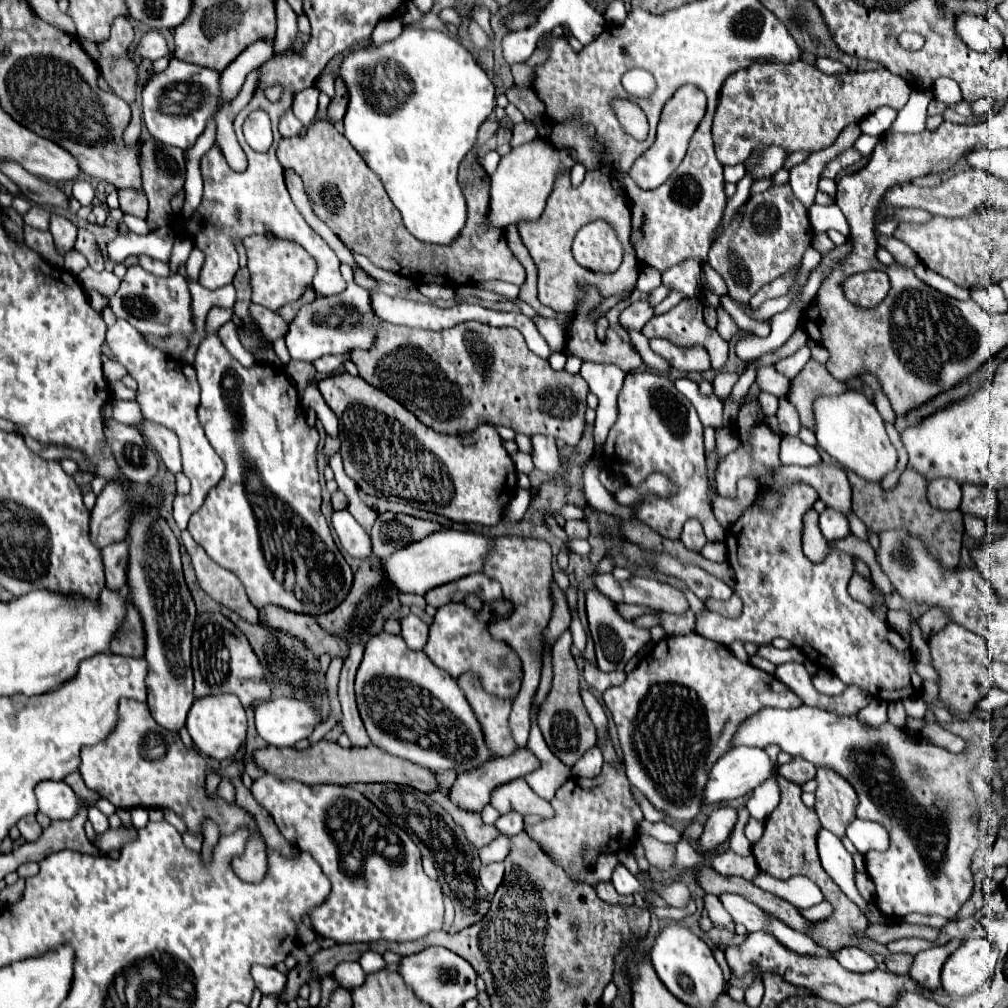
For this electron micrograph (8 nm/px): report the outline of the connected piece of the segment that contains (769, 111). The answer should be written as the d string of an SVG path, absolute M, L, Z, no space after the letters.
M803 60L791 62L791 64L757 62L749 66L747 70L737 72L735 76L731 74L721 88L717 112L713 118L715 152L721 164L735 166L745 162L751 150L759 144L781 146L791 152L821 150L831 146L845 126L853 122L861 122L863 118L873 114L877 108L891 106L895 110L901 110L907 104L909 94L911 94L911 86L901 76L891 74L887 68L879 68L873 72L847 72L847 74L827 76Z

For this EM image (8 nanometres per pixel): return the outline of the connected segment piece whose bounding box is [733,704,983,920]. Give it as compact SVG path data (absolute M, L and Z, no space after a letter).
M799 706L795 710L777 710L777 708L769 708L769 710L761 710L759 714L747 718L747 722L743 722L743 726L739 728L739 734L735 734L733 738L733 746L755 746L755 748L765 748L769 744L777 744L783 752L789 752L791 756L801 756L805 760L809 760L811 764L819 766L819 768L831 768L833 772L837 772L839 776L843 776L857 792L857 798L859 798L859 804L857 804L857 818L867 818L867 820L875 820L879 822L881 826L887 828L889 832L889 848L885 852L867 852L865 854L865 868L867 868L867 874L871 876L875 888L877 888L877 906L879 910L889 916L889 918L903 918L911 912L919 912L919 914L939 914L939 916L945 916L945 918L955 918L957 910L961 908L961 904L965 904L973 892L973 874L969 870L971 866L971 856L975 854L975 850L981 846L983 842L983 832L979 830L979 812L977 812L977 802L975 802L975 794L971 792L969 788L969 780L967 780L967 774L971 772L971 764L969 764L969 756L967 756L967 750L961 752L961 754L953 754L941 746L935 746L933 742L929 742L927 738L923 736L917 736L917 740L913 740L913 736L905 734L903 728L895 726L893 722L885 722L883 726L879 728L869 728L869 726L863 726L859 722L859 718L853 714L853 716L839 716L835 712L827 712L827 710L821 710L821 708L815 708L815 706Z

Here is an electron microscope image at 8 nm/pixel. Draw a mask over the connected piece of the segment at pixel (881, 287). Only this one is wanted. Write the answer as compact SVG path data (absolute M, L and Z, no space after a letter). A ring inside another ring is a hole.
M872 270L848 277L843 284L843 294L855 306L873 308L879 302L883 302L890 287L885 272Z

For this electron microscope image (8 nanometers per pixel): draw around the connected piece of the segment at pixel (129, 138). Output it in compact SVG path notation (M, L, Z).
M137 102L131 104L131 112L133 112L133 118L125 130L125 144L131 144L139 138L141 134L141 124L143 124L143 118L141 118L141 108L137 106Z

